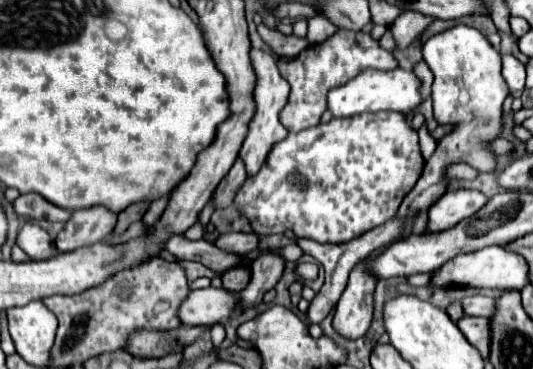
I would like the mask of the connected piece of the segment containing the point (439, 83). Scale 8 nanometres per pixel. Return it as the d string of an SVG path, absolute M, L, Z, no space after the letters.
M456 24L440 34L434 34L422 44L422 56L434 74L434 118L438 124L456 124L456 130L438 142L438 148L426 162L420 180L416 182L414 190L408 192L398 210L402 216L428 208L446 192L448 180L442 172L450 162L466 162L482 172L494 172L496 164L492 154L486 150L486 144L500 132L502 102L508 96L508 86L500 74L502 64L498 50L486 40L482 32L472 26Z

